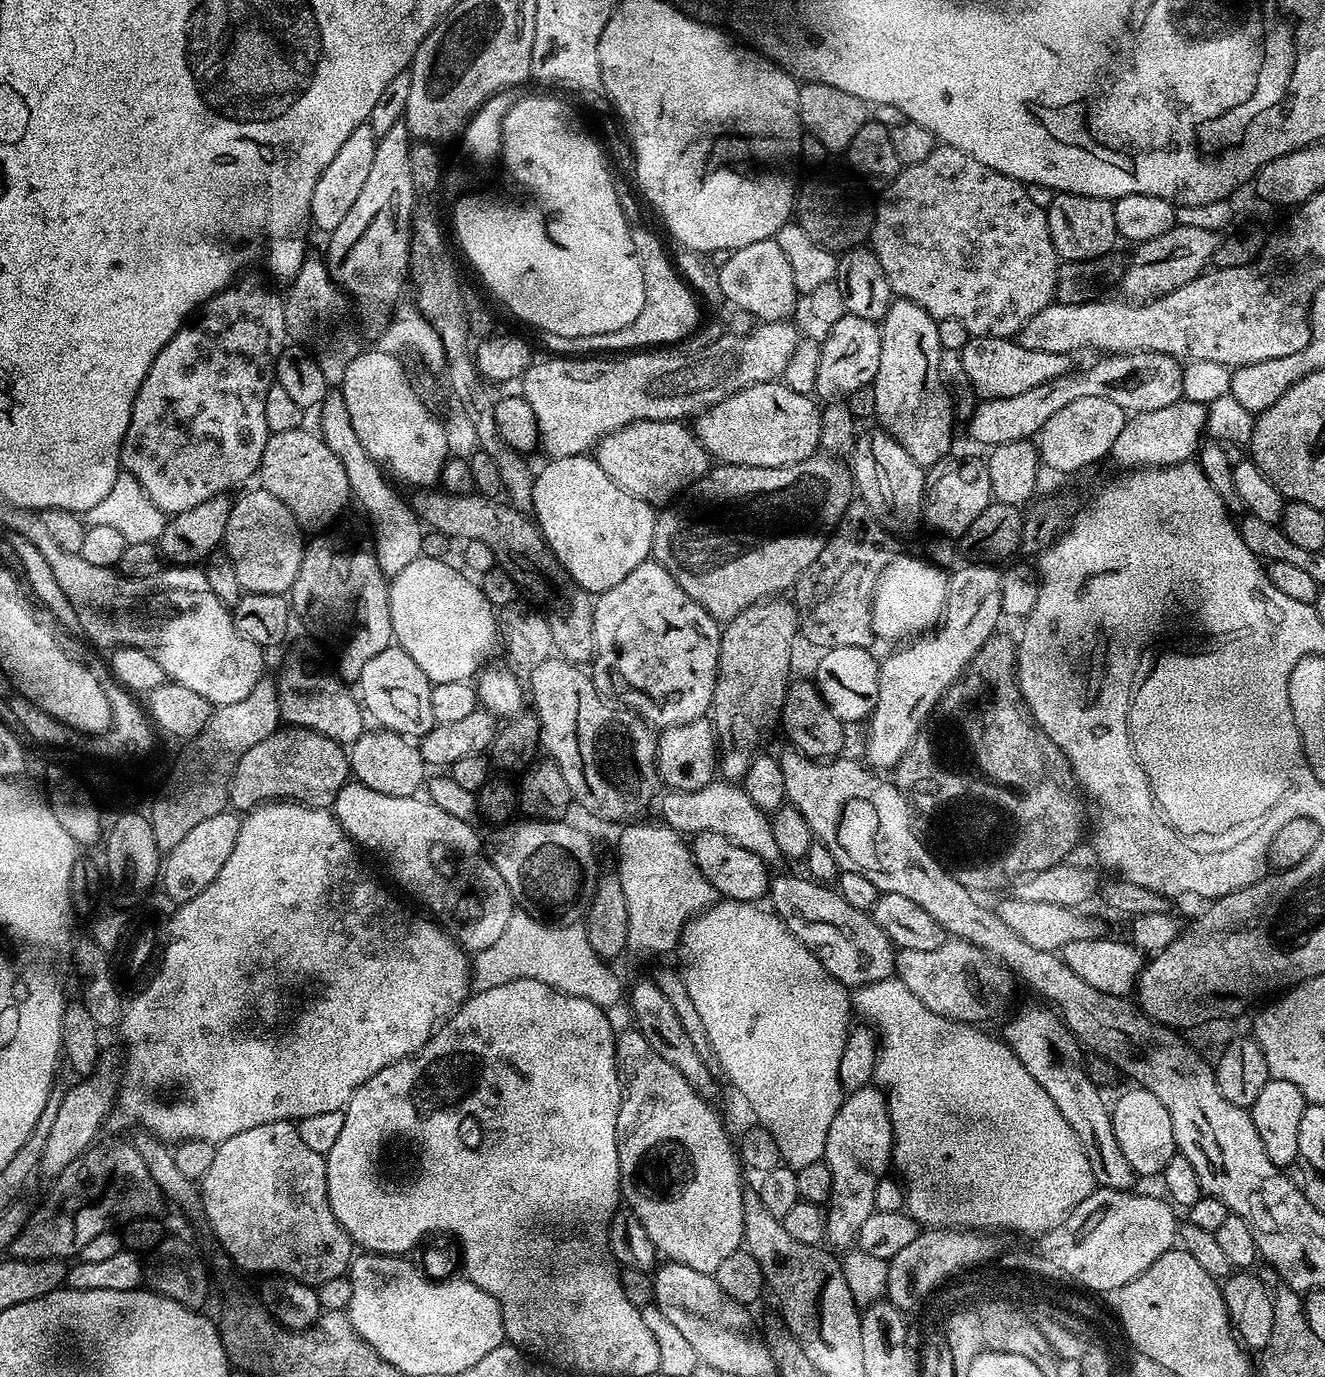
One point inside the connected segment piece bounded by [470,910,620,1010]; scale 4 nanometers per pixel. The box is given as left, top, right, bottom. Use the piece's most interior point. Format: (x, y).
(528, 948)

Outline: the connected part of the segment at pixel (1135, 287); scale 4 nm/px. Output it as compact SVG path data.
M1177 224L1166 230L1166 234L1150 238L1150 242L1135 245L1136 253L1129 258L1120 284L1123 295L1132 302L1147 302L1178 290L1178 286L1186 286L1186 282L1198 278L1213 263L1221 239L1219 231L1207 232L1198 226Z

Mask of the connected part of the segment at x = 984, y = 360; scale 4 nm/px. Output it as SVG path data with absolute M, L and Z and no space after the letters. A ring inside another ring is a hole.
M1003 336L971 337L959 354L962 366L966 366L966 378L970 378L977 397L985 400L1014 398L1014 394L1023 394L1025 390L1034 390L1034 386L1042 386L1059 376L1069 375L1074 368L1065 354L1026 350L1015 339Z

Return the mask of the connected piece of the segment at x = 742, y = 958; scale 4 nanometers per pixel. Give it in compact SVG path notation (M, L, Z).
M721 899L713 903L712 907L704 909L703 912L692 917L684 926L680 937L678 953L680 960L684 963L682 975L686 982L686 990L690 990L690 999L694 1007L698 1009L698 1015L702 1018L702 1026L706 1030L706 1038L714 1050L714 1054L720 1063L719 1071L744 1095L746 1103L752 1107L752 1112L757 1116L759 1127L770 1130L774 1134L774 1142L778 1142L781 1161L787 1167L801 1168L810 1166L810 1162L823 1160L826 1150L826 1134L830 1134L830 1122L840 1109L842 1089L838 1064L842 1062L842 1050L846 1046L846 1038L850 1031L848 1019L853 1019L854 1008L850 1003L850 992L845 985L838 983L818 962L818 958L810 951L790 930L781 922L779 916L767 907L757 906L755 903L746 900Z

